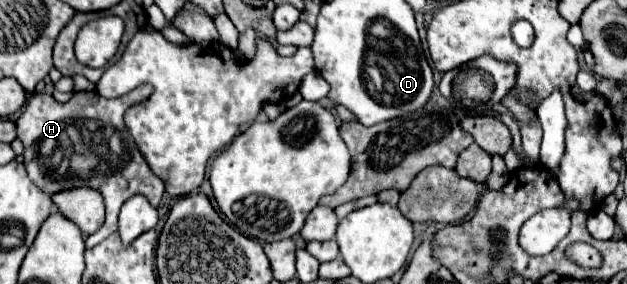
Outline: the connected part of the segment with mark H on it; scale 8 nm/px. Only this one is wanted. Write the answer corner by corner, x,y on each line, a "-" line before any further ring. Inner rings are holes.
143,84
133,92
107,100
97,92
75,92
67,104
57,102
47,92
33,92
27,100
27,110
17,118
17,138
25,144
25,168
29,178
47,194
89,186
103,194
107,206
105,224
85,240
87,248
97,246
117,230
117,216
125,200
135,194
145,194
151,206
161,202
165,184
157,178
133,136
127,132
123,114
131,104
151,96
153,86

